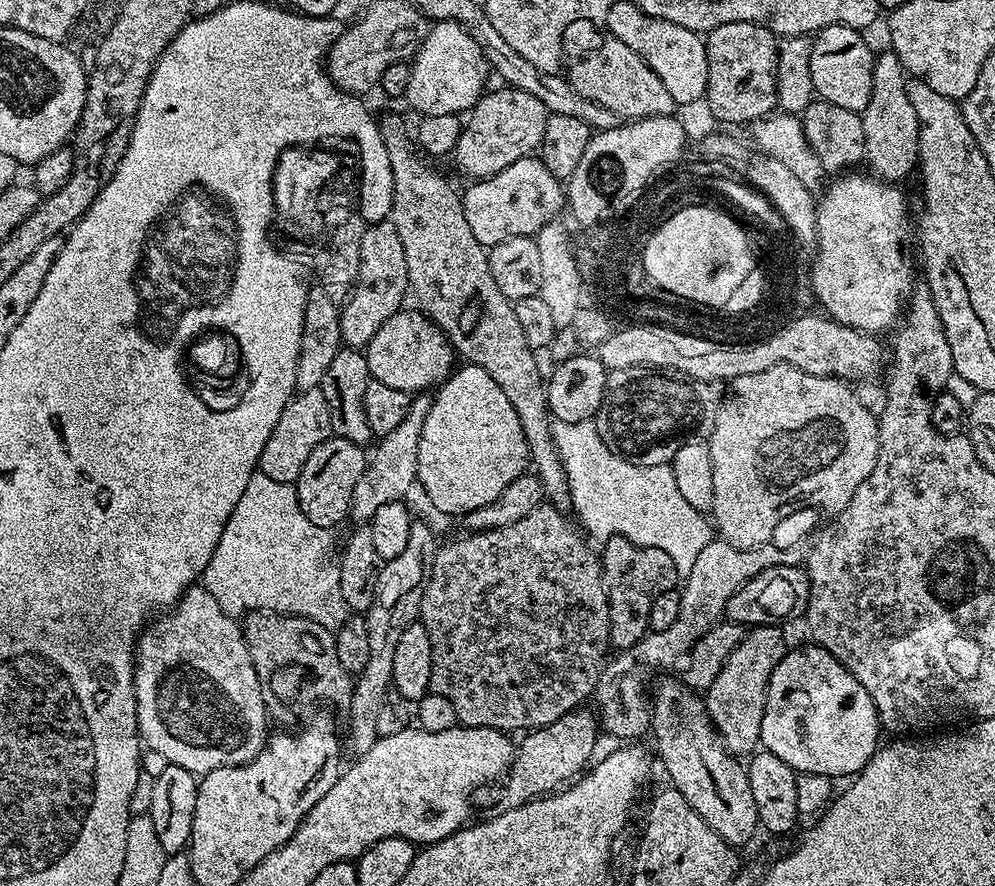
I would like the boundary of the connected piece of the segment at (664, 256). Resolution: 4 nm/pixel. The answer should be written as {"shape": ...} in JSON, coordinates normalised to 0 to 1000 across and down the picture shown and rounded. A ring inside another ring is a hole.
{"shape":[[[708,228],[693,229],[692,239],[666,252],[659,271],[652,273],[648,293],[653,314],[667,321],[663,330],[680,334],[680,340],[709,349],[724,343],[748,317],[753,304],[754,290],[744,263],[746,257],[745,249],[736,252],[713,238]]]}

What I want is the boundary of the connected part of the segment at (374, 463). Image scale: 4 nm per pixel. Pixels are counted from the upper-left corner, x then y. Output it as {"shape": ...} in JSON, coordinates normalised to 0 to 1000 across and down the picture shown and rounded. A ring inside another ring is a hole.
{"shape":[[[422,445],[411,455],[408,472],[400,476],[397,485],[392,490],[381,493],[377,498],[378,507],[372,510],[372,518],[364,530],[364,540],[356,547],[356,562],[352,562],[351,579],[358,589],[370,589],[380,574],[388,571],[388,567],[406,564],[414,546],[419,545],[418,532],[420,530],[420,499],[424,494],[424,481],[428,476],[428,467],[434,457],[434,447]]]}

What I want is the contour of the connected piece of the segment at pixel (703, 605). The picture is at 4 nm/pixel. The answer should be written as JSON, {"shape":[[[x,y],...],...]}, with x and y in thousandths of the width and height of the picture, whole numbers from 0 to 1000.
{"shape":[[[723,607],[713,609],[711,616],[706,620],[706,625],[702,625],[702,631],[697,634],[693,648],[686,651],[685,663],[682,665],[681,702],[677,702],[677,707],[673,707],[673,711],[665,711],[664,713],[652,712],[651,717],[642,727],[638,728],[637,736],[640,736],[640,746],[634,740],[636,738],[634,735],[627,734],[620,739],[623,740],[620,745],[612,744],[608,748],[607,757],[603,761],[603,769],[599,771],[599,780],[597,782],[597,791],[599,790],[600,797],[603,798],[601,813],[605,818],[606,825],[608,822],[613,830],[620,831],[623,834],[620,836],[623,837],[639,837],[642,836],[639,835],[642,831],[650,832],[655,819],[655,800],[652,787],[649,784],[649,777],[647,781],[647,763],[643,760],[643,749],[648,749],[651,754],[675,754],[680,748],[680,753],[690,742],[691,735],[728,695],[728,686],[734,679],[734,675],[738,675],[740,667],[755,650],[766,648],[766,643],[770,643],[774,639],[782,639],[783,637],[807,638],[811,629],[812,619],[807,613],[788,620],[783,620],[782,616],[775,612],[768,614],[764,619],[740,619]]]}

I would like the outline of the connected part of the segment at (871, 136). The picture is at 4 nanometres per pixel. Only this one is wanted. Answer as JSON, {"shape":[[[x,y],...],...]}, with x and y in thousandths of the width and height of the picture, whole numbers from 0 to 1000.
{"shape":[[[889,56],[878,67],[876,80],[876,96],[874,97],[874,115],[870,115],[866,128],[866,142],[870,147],[870,185],[875,198],[889,205],[909,205],[916,194],[920,195],[925,179],[925,143],[923,142],[923,129],[919,129],[919,119],[915,115],[913,105],[914,87],[911,85],[907,70],[899,59]]]}

